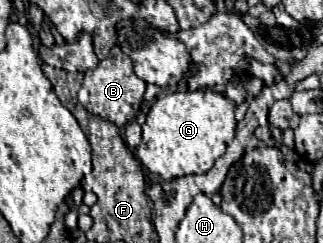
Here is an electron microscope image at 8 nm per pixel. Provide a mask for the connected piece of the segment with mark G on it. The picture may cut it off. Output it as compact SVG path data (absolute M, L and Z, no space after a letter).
M211 89L174 92L158 98L150 108L136 156L152 174L162 176L164 180L206 174L224 154L228 142L234 140L234 132L234 104L224 94L216 94Z

